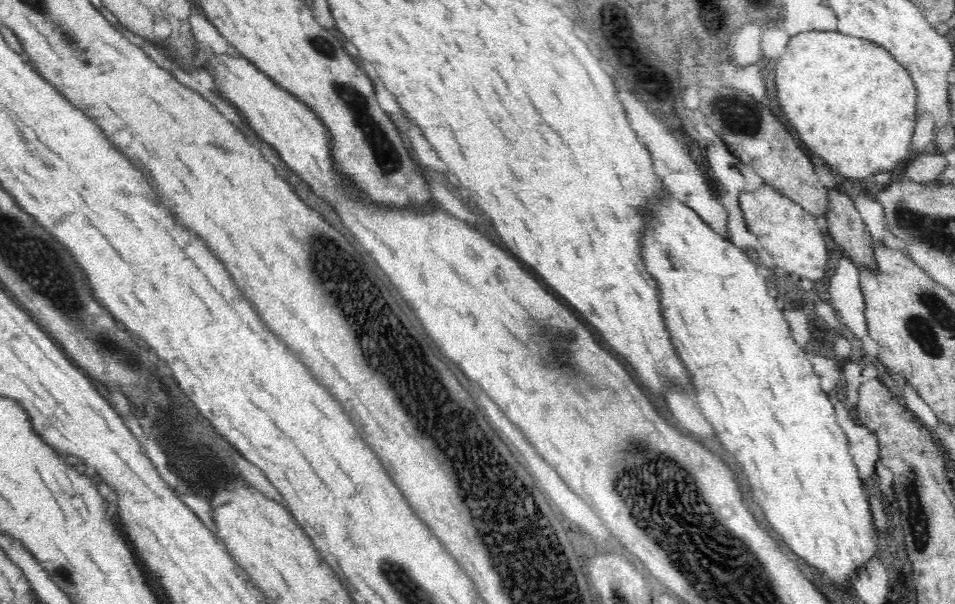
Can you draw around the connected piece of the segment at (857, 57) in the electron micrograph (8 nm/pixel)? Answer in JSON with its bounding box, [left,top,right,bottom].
[772,30,917,180]

